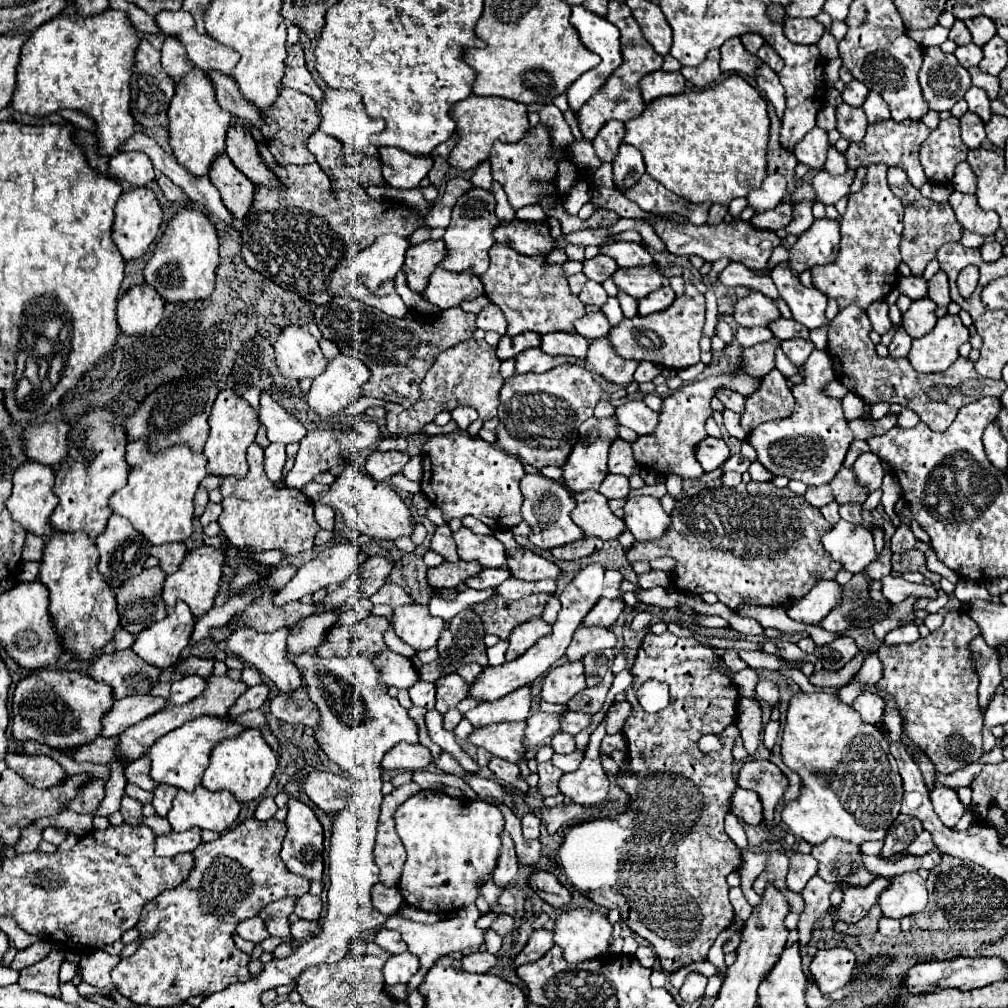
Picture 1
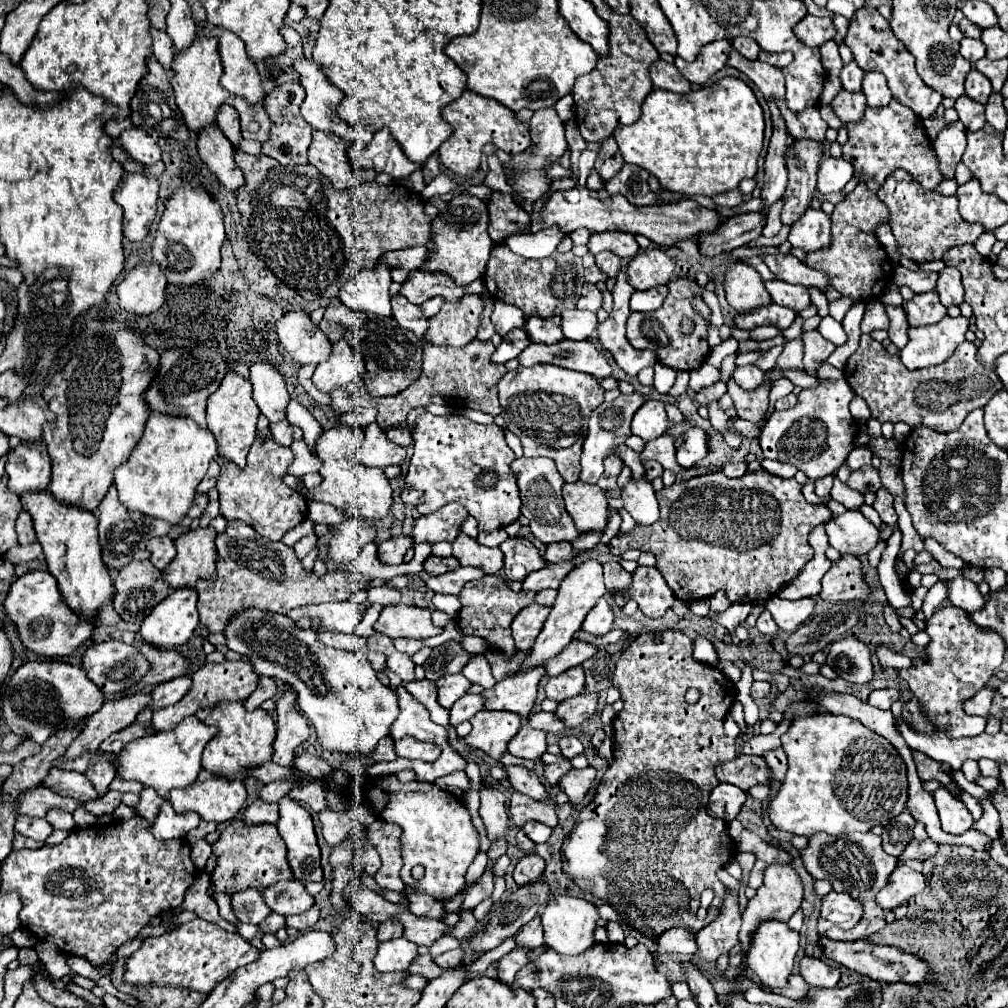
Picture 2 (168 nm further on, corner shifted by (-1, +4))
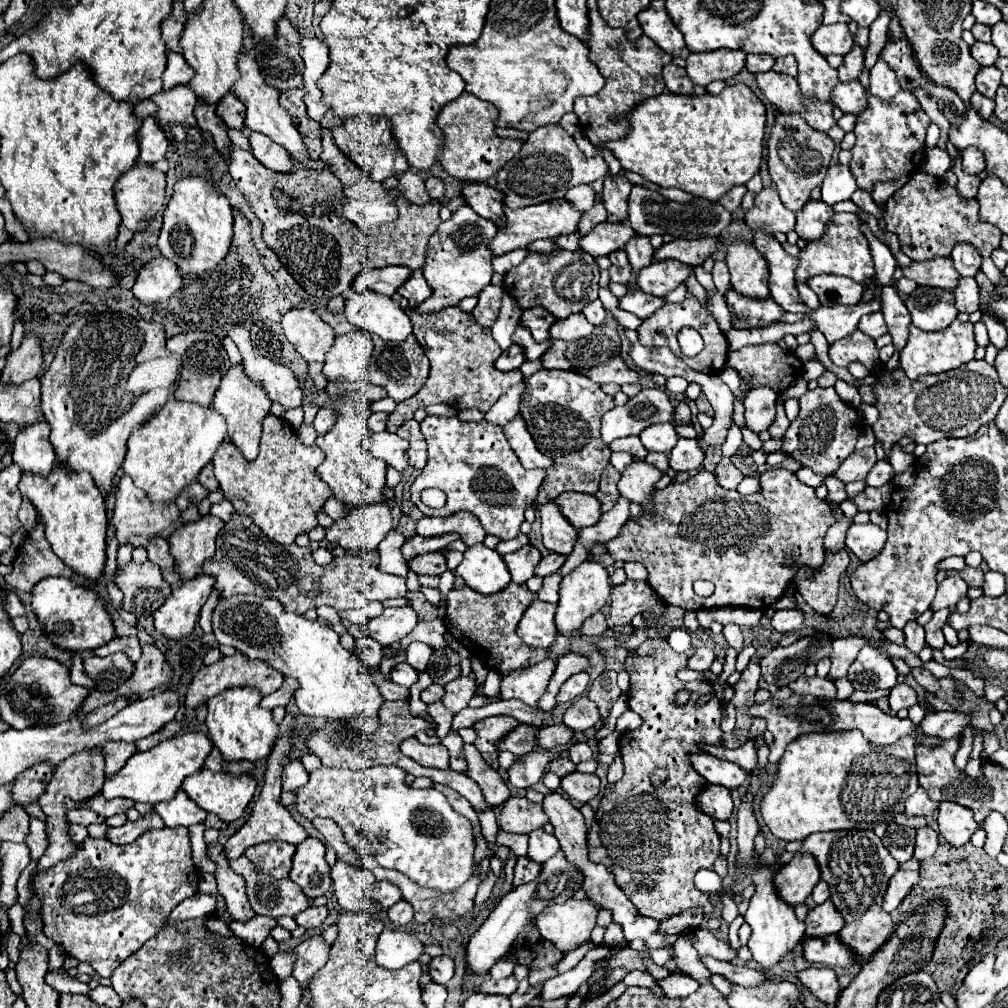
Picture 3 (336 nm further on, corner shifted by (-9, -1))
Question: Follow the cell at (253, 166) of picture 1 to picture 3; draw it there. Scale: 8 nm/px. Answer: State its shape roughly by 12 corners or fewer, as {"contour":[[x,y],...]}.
{"contour":[[229,92],[217,102],[217,114],[231,128],[243,130],[245,104]]}

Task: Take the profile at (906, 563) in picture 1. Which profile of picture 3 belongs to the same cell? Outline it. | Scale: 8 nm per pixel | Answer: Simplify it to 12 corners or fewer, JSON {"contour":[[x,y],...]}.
{"contour":[[966,566],[958,574],[970,587],[982,587],[980,567]]}

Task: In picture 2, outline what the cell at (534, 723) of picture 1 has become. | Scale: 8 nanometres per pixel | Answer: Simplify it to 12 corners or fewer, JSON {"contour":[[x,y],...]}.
{"contour":[[527,723],[511,739],[509,753],[537,759],[545,753],[545,731]]}

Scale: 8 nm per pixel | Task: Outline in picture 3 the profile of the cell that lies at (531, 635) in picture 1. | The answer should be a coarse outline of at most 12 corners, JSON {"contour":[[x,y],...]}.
{"contour":[[535,598],[517,626],[529,646],[549,648],[557,636],[555,604]]}

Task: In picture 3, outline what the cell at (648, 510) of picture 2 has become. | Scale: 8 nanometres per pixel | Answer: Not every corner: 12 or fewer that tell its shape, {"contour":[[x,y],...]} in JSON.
{"contour":[[633,460],[619,480],[619,492],[649,510],[661,472]]}

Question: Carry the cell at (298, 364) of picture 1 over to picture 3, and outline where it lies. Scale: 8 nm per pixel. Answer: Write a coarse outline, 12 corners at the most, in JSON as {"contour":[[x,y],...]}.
{"contour":[[315,310],[281,318],[285,336],[307,362],[323,362],[335,332]]}

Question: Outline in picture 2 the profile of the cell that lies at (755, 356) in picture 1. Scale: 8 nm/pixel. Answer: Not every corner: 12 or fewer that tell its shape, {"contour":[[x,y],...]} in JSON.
{"contour":[[757,365],[737,367],[733,379],[743,389],[757,389],[763,371]]}

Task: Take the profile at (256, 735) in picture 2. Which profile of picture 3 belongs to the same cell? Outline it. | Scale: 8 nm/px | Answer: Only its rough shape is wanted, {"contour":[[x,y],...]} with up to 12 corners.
{"contour":[[237,686],[207,700],[225,760],[261,760],[279,726],[261,694]]}

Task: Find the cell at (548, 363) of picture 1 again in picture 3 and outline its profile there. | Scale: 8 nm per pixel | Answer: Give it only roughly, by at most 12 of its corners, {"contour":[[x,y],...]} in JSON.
{"contour":[[599,326],[589,338],[553,342],[545,368],[597,384],[635,384],[621,358],[619,332]]}

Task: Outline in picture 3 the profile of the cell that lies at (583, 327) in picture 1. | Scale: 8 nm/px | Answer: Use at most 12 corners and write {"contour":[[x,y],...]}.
{"contour":[[581,314],[555,320],[551,340],[579,340],[593,332]]}

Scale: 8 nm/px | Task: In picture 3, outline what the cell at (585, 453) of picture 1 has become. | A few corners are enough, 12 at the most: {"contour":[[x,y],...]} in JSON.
{"contour":[[643,388],[603,416],[605,444],[675,420],[665,390]]}

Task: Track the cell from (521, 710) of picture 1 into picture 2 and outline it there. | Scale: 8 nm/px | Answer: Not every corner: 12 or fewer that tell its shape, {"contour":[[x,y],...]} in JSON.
{"contour":[[543,667],[513,673],[481,693],[485,709],[529,717]]}

